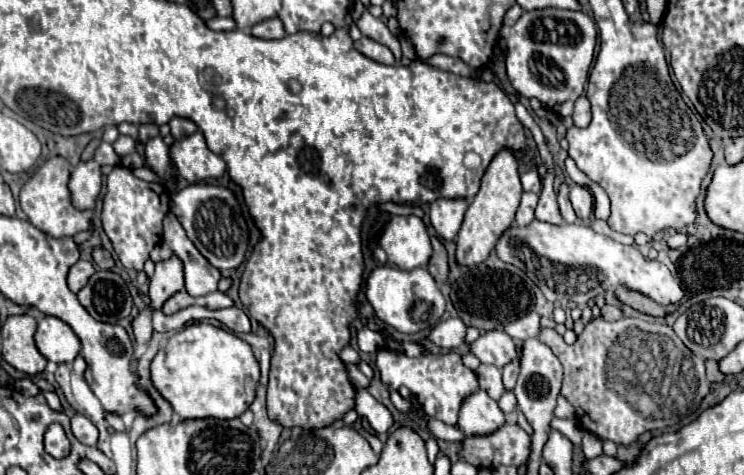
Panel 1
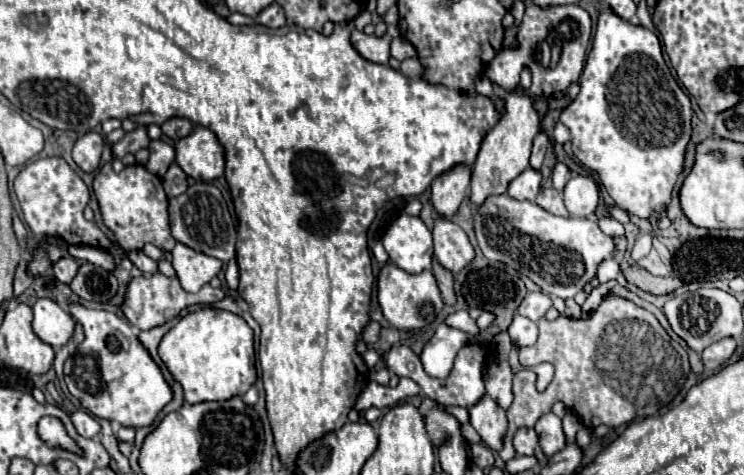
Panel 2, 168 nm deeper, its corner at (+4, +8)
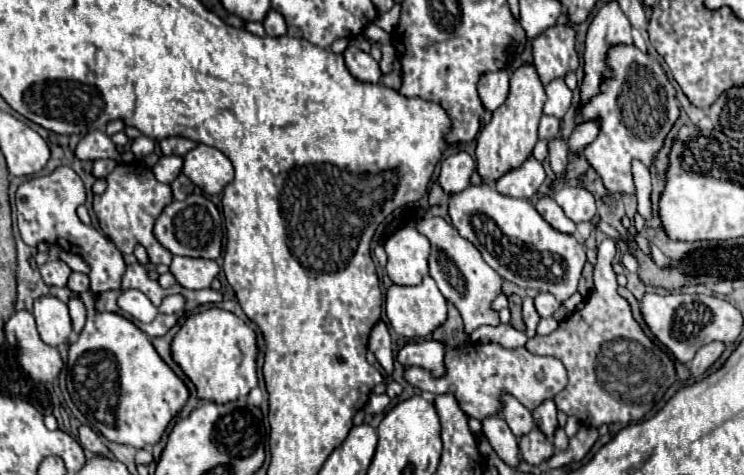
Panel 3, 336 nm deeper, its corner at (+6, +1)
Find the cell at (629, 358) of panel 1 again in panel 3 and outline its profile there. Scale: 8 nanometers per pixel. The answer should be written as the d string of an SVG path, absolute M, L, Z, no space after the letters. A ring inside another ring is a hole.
M605 238L597 248L595 286L581 310L575 310L549 336L531 338L525 348L537 356L555 356L567 368L569 382L553 398L557 410L577 416L581 424L599 428L601 424L631 424L643 420L651 408L661 402L667 388L677 380L673 360L663 352L633 318L631 306L617 292L611 260L615 242Z

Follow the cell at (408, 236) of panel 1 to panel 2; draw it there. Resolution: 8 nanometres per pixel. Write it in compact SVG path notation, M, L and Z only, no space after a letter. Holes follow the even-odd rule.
M401 213L383 237L383 247L389 259L407 273L421 273L431 269L433 237L419 217Z

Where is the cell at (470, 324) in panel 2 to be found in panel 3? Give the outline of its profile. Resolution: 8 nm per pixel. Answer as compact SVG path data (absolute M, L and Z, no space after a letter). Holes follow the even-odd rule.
M421 218L415 222L415 228L429 238L431 242L431 256L429 256L429 276L437 282L439 290L447 300L451 300L457 310L461 312L465 334L473 334L479 326L489 324L497 326L499 316L495 310L491 310L491 300L499 294L501 290L501 278L499 274L481 258L479 250L465 240L449 222L443 218Z

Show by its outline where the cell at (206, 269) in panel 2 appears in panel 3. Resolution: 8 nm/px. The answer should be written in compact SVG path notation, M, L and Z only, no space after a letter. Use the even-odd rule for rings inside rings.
M173 256L171 262L171 274L177 278L177 282L187 290L201 290L209 288L211 280L219 274L219 266L215 260L203 260L203 258L183 258Z

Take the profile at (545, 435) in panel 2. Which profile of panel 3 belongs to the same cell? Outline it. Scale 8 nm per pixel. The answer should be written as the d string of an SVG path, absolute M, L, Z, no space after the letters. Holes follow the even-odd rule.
M547 400L539 408L533 410L533 422L549 440L553 440L557 432L557 408L553 400Z

